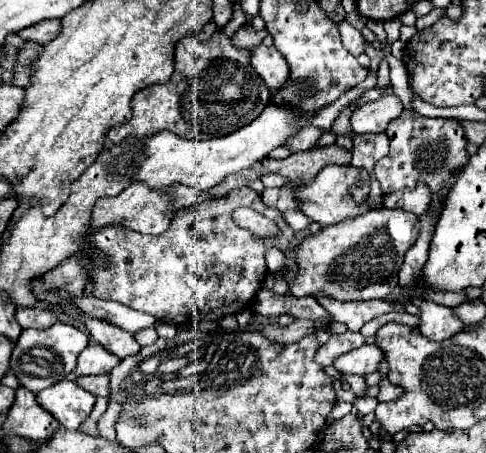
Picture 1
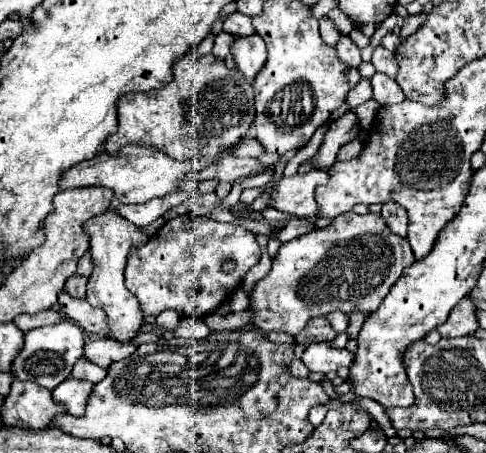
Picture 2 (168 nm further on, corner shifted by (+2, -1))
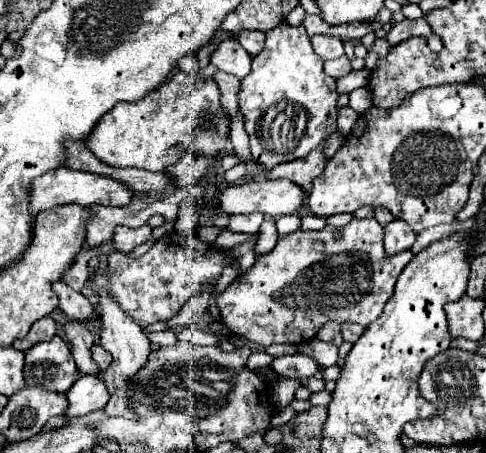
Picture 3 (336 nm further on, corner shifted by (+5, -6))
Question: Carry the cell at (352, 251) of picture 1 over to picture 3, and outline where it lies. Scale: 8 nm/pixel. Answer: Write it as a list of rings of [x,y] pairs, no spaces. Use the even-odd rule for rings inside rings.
[[[354,218],[344,228],[324,226],[322,230],[296,230],[278,238],[278,244],[272,252],[256,258],[254,266],[238,276],[224,292],[216,296],[216,308],[220,312],[220,320],[234,334],[262,344],[268,348],[270,344],[302,344],[312,340],[318,330],[334,320],[338,324],[356,322],[362,326],[372,324],[380,318],[384,304],[394,294],[394,284],[404,266],[410,262],[412,252],[400,252],[396,256],[386,256],[384,252],[384,228],[374,218]]]

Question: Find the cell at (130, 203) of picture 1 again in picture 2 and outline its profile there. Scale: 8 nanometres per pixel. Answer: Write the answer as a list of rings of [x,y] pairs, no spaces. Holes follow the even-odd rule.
[[[107,209],[105,213],[91,217],[83,225],[83,229],[89,235],[89,251],[91,251],[93,265],[95,265],[87,283],[87,301],[93,307],[99,307],[105,311],[109,327],[113,331],[113,339],[127,343],[139,331],[143,323],[143,313],[139,309],[139,301],[133,297],[133,293],[127,291],[123,283],[123,271],[125,271],[125,263],[127,263],[127,255],[131,247],[145,245],[145,241],[149,241],[151,235],[147,235],[141,227],[127,223],[125,217],[121,217],[115,209]]]

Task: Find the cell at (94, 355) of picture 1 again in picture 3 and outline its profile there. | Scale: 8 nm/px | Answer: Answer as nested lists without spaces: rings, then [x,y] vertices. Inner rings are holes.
[[[94,344],[92,346],[92,360],[98,364],[100,370],[106,370],[110,366],[110,362],[112,362],[112,356],[100,344]]]

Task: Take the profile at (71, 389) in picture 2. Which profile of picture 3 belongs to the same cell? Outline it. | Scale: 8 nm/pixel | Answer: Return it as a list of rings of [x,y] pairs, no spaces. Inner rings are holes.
[[[80,376],[74,386],[66,392],[68,396],[68,408],[66,414],[70,418],[74,416],[86,416],[96,410],[102,410],[108,404],[108,388],[98,376]]]

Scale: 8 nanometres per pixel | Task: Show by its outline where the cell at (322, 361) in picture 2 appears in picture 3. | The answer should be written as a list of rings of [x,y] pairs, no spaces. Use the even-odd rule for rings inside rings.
[[[304,354],[274,358],[268,368],[274,370],[276,374],[288,376],[288,378],[308,378],[308,376],[314,376],[318,372],[316,362],[310,356],[304,356]]]

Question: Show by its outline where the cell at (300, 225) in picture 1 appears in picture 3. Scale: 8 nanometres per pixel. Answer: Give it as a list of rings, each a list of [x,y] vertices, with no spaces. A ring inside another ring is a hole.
[[[252,212],[252,214],[238,214],[238,216],[230,216],[228,220],[228,230],[234,232],[246,232],[246,234],[256,234],[260,230],[264,216],[260,212]]]

